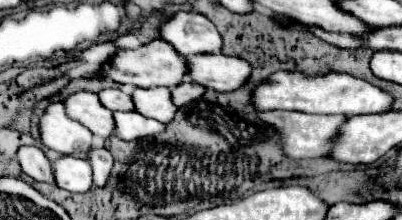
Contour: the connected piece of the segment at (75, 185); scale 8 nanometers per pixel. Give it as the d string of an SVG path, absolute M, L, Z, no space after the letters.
M63 156L53 162L55 182L69 192L89 192L93 188L93 168L87 160L77 156Z

